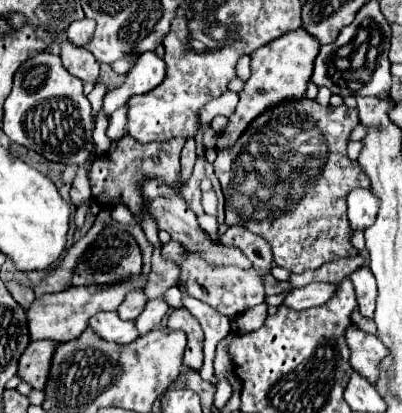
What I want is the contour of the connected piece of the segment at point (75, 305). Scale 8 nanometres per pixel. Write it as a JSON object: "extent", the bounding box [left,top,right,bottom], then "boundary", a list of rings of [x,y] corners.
{"extent":[28,275,148,341],"boundary":[[[130,275],[130,279],[122,279],[110,285],[90,285],[90,287],[70,287],[68,291],[60,291],[54,295],[44,295],[32,303],[28,309],[28,329],[32,333],[32,341],[38,339],[54,339],[54,341],[72,341],[82,335],[86,329],[86,323],[92,315],[100,311],[116,311],[116,307],[122,303],[128,291],[144,289],[148,283],[148,275]]]}

